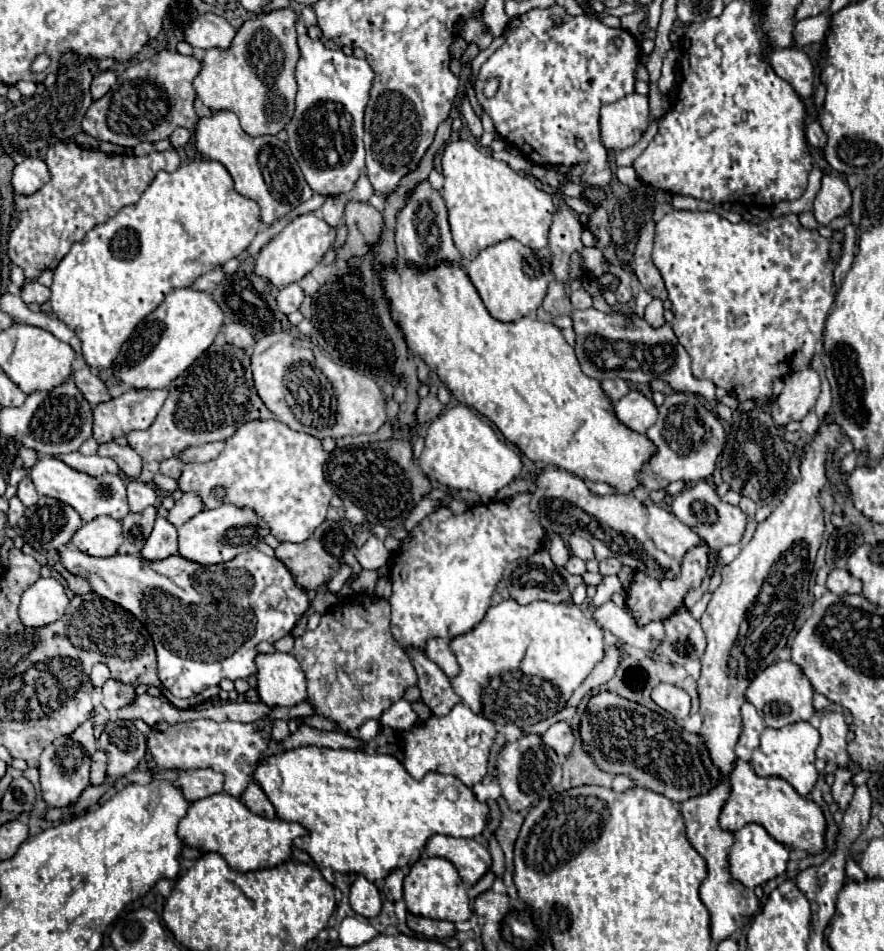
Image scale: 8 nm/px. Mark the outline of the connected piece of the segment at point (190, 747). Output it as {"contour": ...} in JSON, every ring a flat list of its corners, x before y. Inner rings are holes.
{"contour":[[263,718,251,724,243,722,213,722,213,720,193,720,181,724,155,724,149,750,159,768,211,768,223,774,223,792,231,796,241,796,247,784,251,782,251,770,255,770,257,760,261,758,263,750,269,746,271,738,271,722]]}

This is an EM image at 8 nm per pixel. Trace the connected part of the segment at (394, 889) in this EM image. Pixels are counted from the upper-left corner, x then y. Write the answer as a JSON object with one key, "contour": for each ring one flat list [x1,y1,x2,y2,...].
{"contour":[[399,868,393,870,393,872,385,878,385,888,383,888,383,892,385,892,387,900,397,902,397,900,403,898,403,878,405,878,405,874,403,874,403,870,399,870]]}

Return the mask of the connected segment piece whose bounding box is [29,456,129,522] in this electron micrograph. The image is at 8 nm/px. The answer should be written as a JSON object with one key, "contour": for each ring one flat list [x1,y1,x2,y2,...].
{"contour":[[43,456,37,460,37,464,31,468,29,472,33,486,37,488,39,494,43,496,51,496,57,498,69,506,73,506,83,522,91,522,97,516,111,516,115,520,123,520,129,514,129,506,127,506,127,494,125,494,125,480,121,476,115,474,103,474,99,478,93,478,89,474,77,472,71,466,67,466,65,462,61,462,55,456]]}

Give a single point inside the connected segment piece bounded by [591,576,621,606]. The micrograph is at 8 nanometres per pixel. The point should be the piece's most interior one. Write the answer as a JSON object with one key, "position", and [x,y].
{"position":[611,584]}

